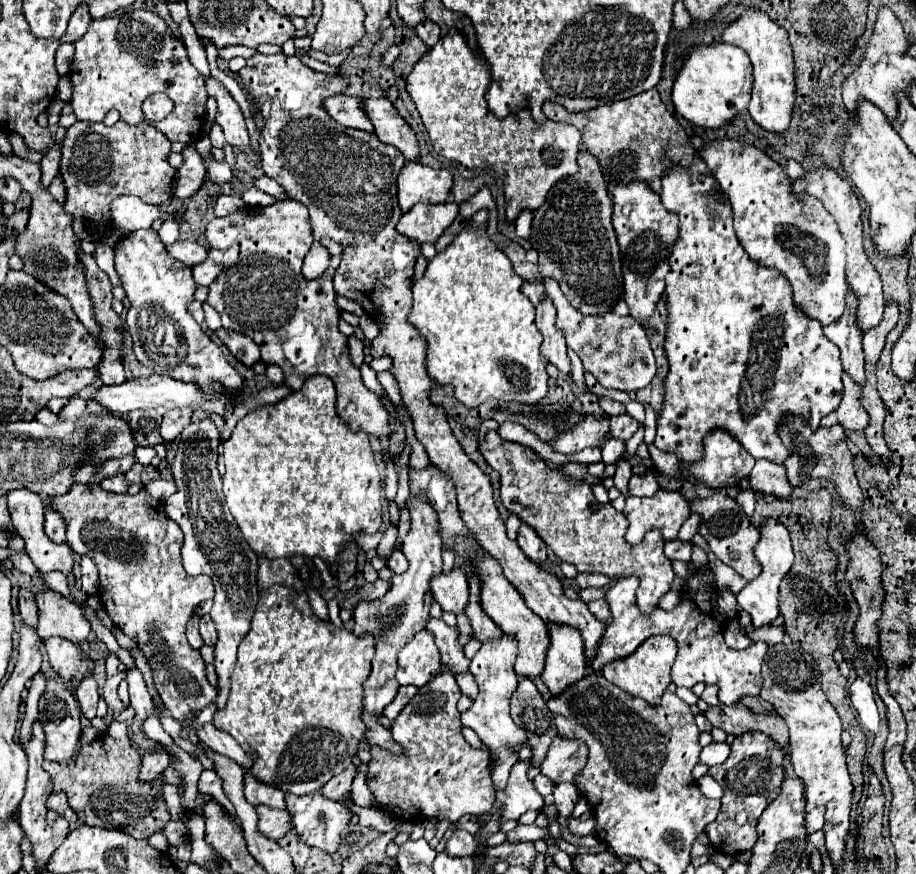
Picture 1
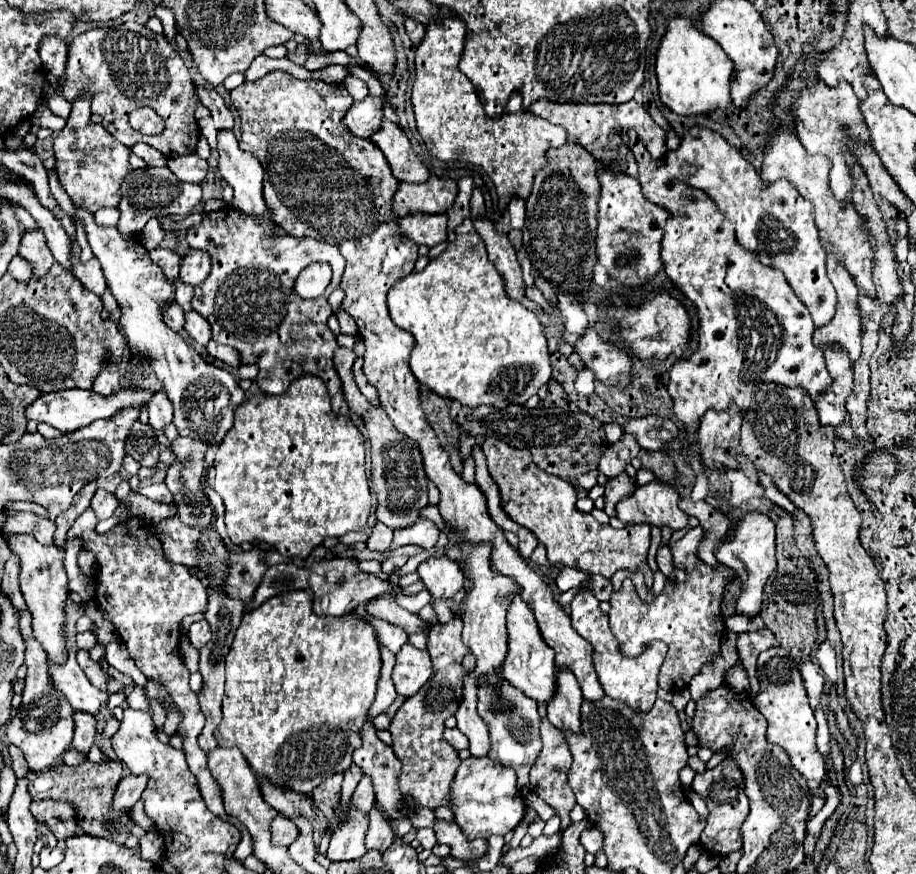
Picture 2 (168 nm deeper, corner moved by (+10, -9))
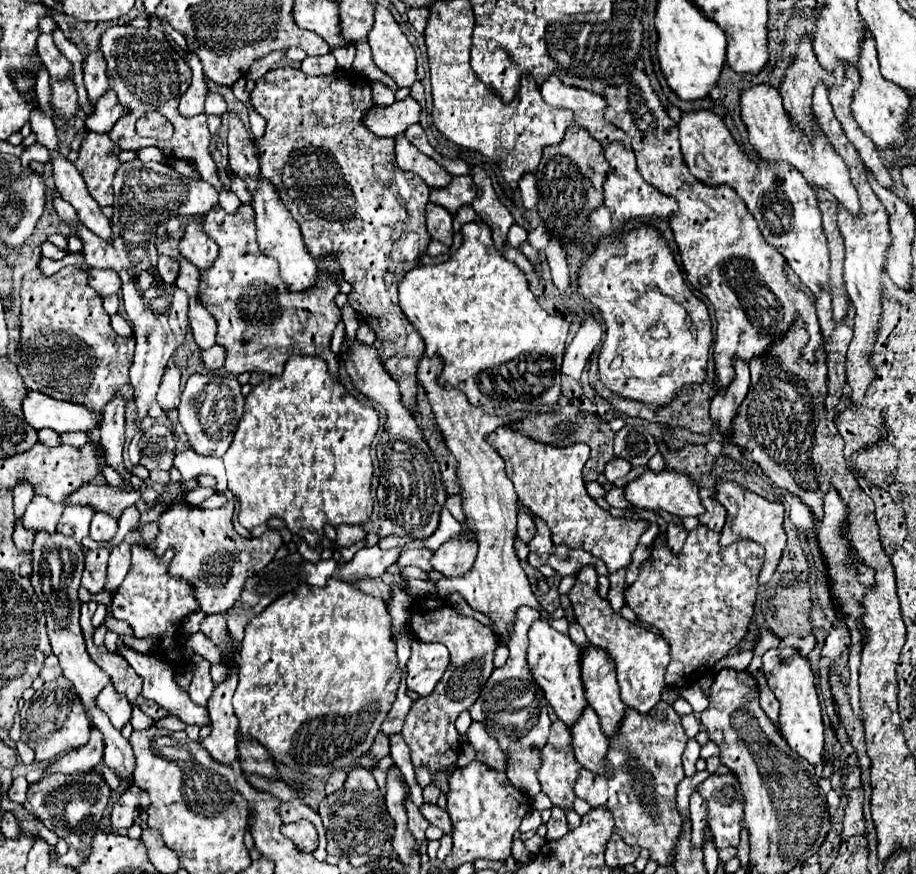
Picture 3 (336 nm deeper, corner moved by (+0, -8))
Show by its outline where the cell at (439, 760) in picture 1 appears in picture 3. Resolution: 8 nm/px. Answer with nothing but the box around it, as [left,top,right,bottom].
[402,597,498,777]

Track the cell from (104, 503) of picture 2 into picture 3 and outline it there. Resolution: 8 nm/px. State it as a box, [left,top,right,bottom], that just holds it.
[90,513,118,541]

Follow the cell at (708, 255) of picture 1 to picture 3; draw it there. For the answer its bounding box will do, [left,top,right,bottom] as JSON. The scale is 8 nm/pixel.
[604,71,824,393]

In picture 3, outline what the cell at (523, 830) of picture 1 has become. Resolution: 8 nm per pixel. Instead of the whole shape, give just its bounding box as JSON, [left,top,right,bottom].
[420,803,454,835]

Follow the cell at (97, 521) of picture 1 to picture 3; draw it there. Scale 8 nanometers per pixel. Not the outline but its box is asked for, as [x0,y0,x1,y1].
[112,545,200,669]

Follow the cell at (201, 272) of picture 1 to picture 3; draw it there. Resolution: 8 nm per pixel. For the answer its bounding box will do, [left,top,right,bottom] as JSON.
[180,221,218,269]

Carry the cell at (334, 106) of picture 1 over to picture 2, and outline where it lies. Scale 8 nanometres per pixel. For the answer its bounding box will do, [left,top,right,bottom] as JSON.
[344,96,386,138]

